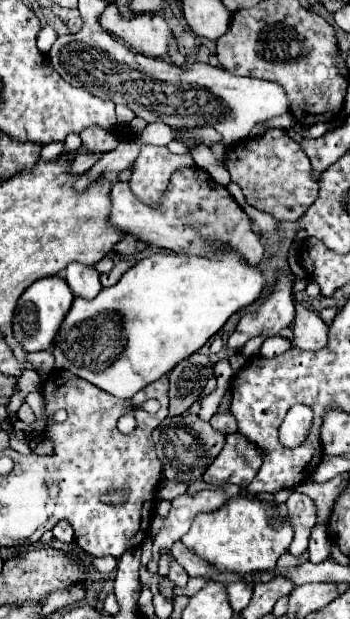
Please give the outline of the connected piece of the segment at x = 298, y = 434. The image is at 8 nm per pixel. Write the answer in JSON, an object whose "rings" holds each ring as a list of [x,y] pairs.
{"rings":[[[295,405],[279,427],[278,438],[281,439],[281,444],[289,448],[301,445],[309,433],[311,419],[313,419],[311,409],[307,409],[305,405]]]}

